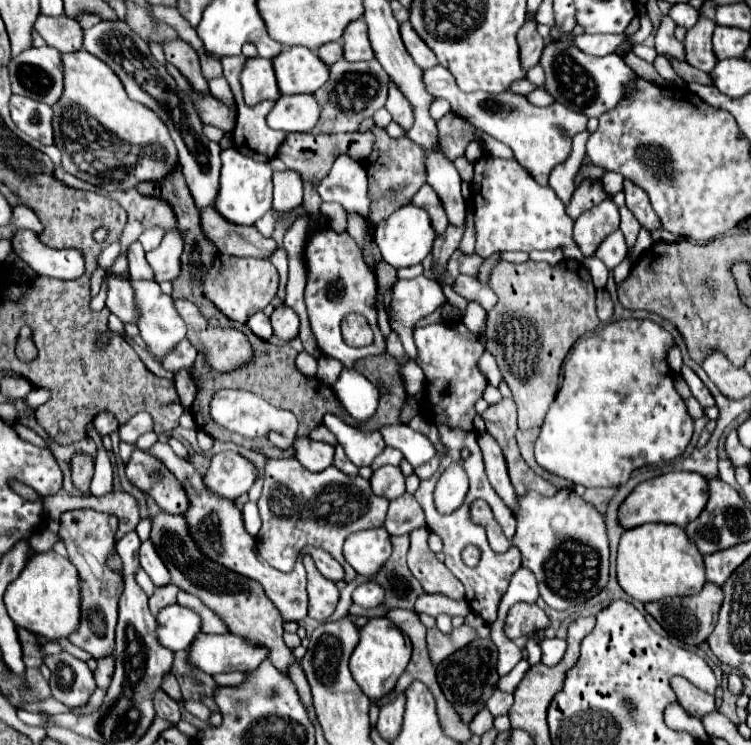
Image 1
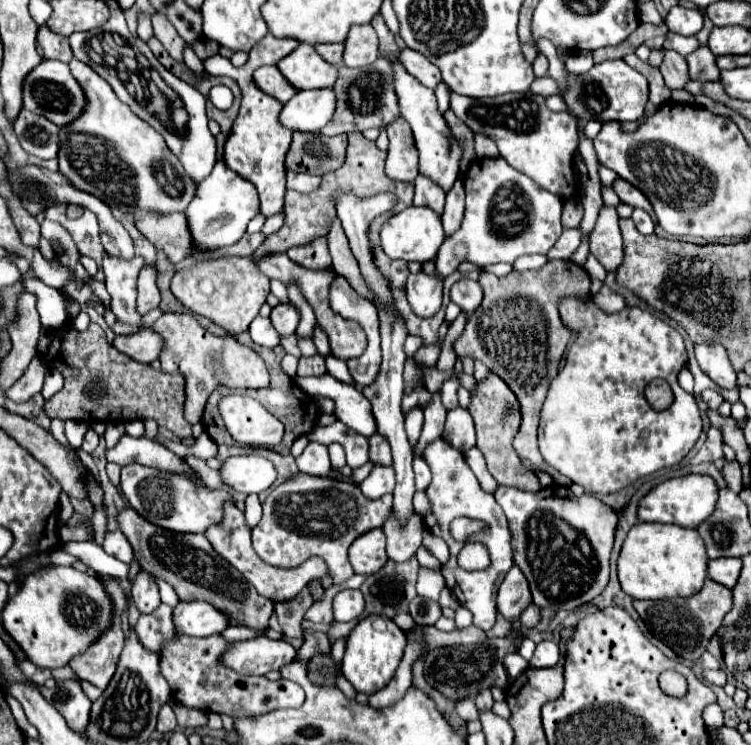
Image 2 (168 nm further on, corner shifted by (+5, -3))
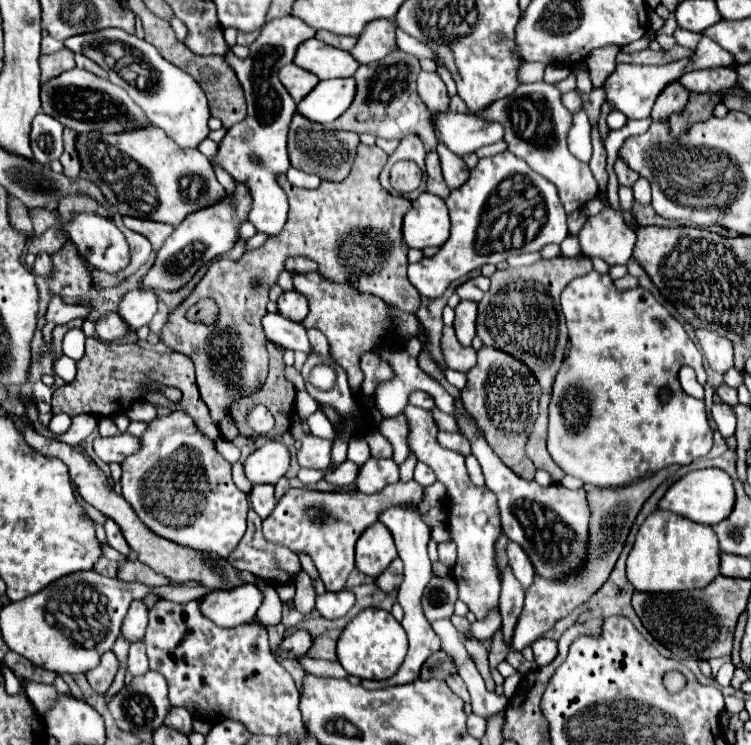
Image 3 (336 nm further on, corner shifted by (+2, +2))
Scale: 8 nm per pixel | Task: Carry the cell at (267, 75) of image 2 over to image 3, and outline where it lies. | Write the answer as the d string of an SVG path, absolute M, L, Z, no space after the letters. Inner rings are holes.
M287 64L279 70L279 80L287 88L287 92L293 96L295 102L299 102L305 94L311 92L311 88L319 82L317 76L311 72L305 72L303 68L297 68L295 64Z

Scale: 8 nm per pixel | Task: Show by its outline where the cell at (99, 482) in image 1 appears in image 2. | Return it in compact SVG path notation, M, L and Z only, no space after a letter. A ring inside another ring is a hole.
M66 421L66 439L70 445L74 445L74 449L78 449L84 441L84 433L88 429L88 423L82 423L82 421Z

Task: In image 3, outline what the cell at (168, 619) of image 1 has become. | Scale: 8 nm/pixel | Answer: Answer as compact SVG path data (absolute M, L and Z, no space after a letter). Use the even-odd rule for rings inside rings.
M243 584L241 588L205 594L199 598L199 610L211 622L223 628L233 628L251 622L261 600L263 594L255 584Z

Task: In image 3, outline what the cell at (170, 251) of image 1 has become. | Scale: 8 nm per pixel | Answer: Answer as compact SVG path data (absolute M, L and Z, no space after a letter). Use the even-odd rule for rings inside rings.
M131 290L123 296L123 302L119 306L119 314L133 326L133 330L147 326L157 312L157 296L153 296L153 290Z

